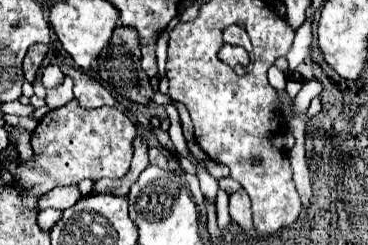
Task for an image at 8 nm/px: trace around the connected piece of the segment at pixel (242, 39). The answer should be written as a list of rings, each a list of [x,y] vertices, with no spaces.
[[[227,27],[227,29],[223,31],[223,39],[225,39],[225,43],[229,43],[229,45],[239,45],[239,47],[243,47],[243,49],[251,55],[251,59],[253,59],[251,41],[249,41],[249,35],[247,35],[245,29],[239,29],[239,27]]]

